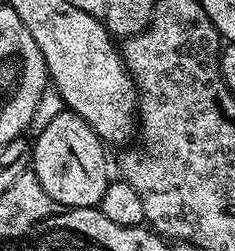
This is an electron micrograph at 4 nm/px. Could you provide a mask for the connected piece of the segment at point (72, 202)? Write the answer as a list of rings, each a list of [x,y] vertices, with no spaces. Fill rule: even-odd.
[[[63,110],[60,115],[53,117],[49,125],[39,135],[34,136],[31,149],[30,170],[34,171],[37,181],[41,181],[41,189],[66,207],[93,207],[99,204],[109,182],[107,176],[107,155],[103,140],[93,133],[93,129],[81,117],[77,117],[72,111]]]

